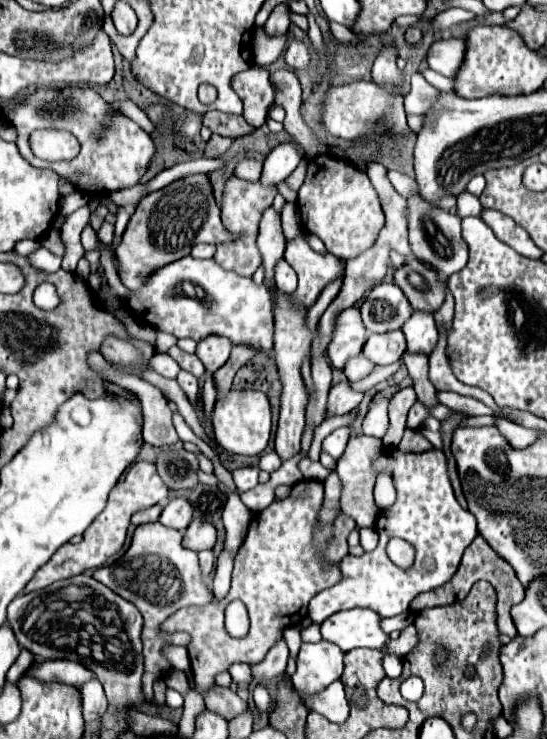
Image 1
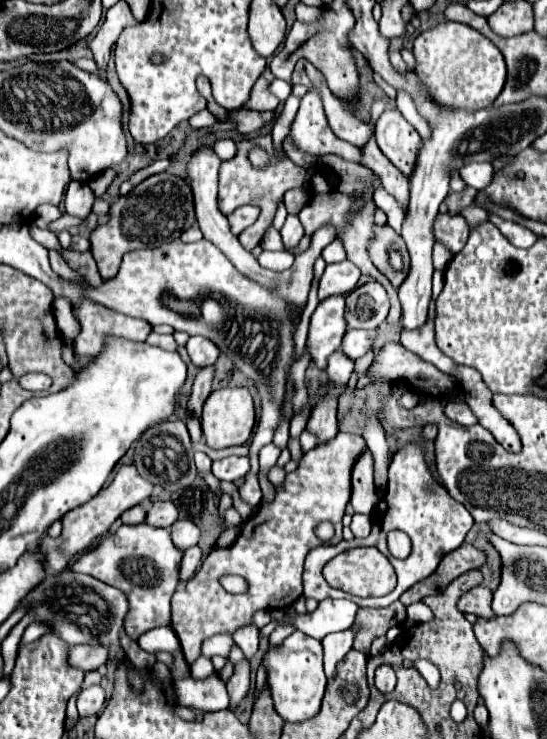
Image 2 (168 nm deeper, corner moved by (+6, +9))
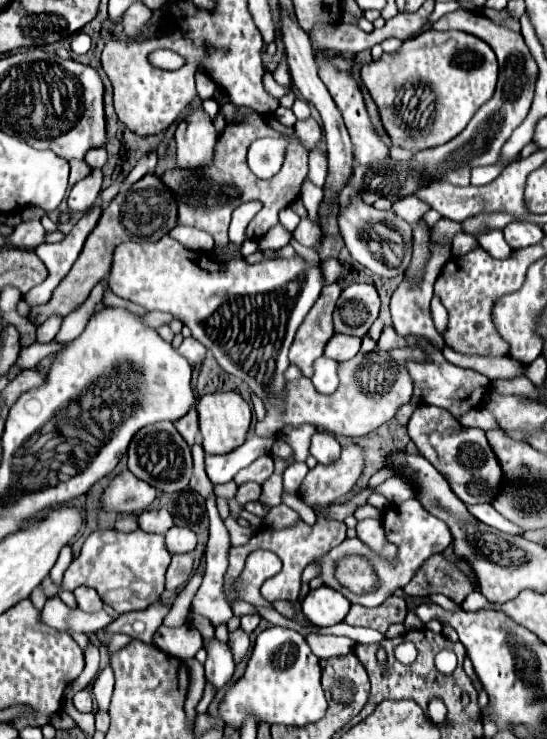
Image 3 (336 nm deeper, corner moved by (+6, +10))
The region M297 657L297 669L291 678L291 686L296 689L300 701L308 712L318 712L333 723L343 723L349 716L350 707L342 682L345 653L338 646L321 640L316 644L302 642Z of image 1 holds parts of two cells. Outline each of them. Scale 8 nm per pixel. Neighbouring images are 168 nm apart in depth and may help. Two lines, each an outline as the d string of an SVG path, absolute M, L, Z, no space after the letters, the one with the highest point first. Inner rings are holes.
M326 640L316 644L302 642L296 657L297 669L292 675L291 686L302 695L319 693L343 675L345 653Z
M340 680L332 682L328 688L314 695L297 693L308 712L318 712L333 723L343 723L349 716L350 707Z

